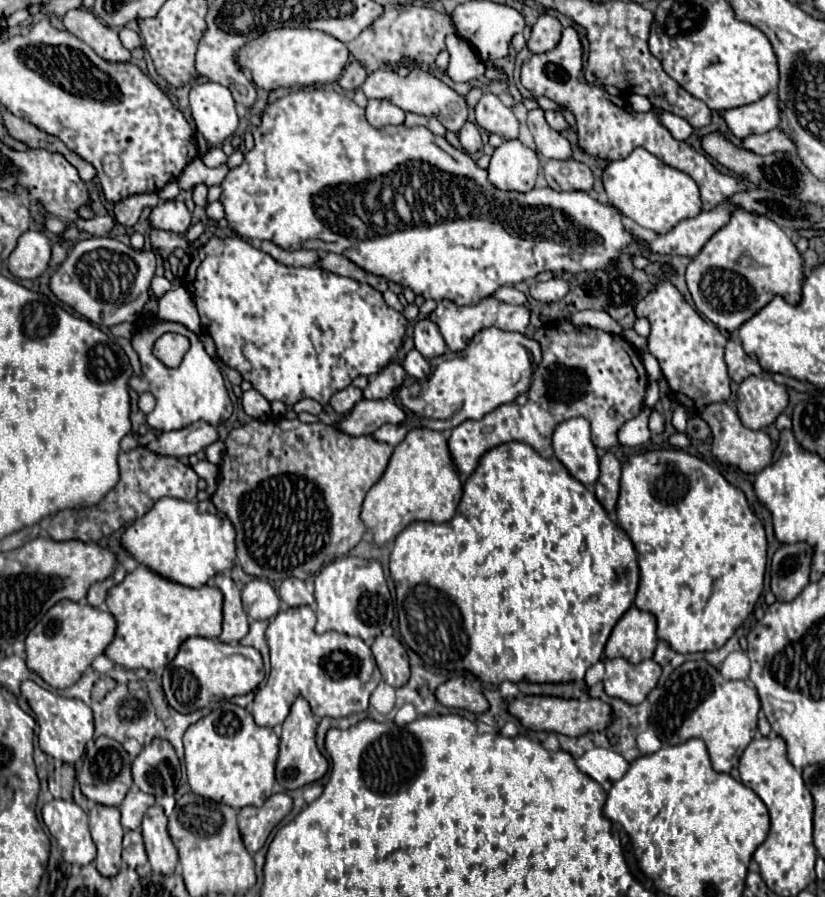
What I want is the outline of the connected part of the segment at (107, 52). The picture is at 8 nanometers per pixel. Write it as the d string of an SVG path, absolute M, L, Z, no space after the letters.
M69 10L63 16L63 26L89 44L101 58L109 62L127 62L131 60L131 52L123 48L117 38L117 32L97 20L93 12L85 10Z

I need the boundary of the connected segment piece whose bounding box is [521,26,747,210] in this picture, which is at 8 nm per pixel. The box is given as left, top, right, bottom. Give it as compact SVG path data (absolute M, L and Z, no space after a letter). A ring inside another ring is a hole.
M573 26L562 30L561 42L551 52L531 56L521 70L521 84L535 96L547 96L549 100L567 106L573 116L577 118L577 136L579 146L597 158L603 160L621 160L629 156L635 148L643 146L653 156L657 156L661 162L669 164L671 168L677 168L685 174L689 174L699 190L703 200L703 210L713 210L717 204L725 202L733 192L745 192L745 182L737 176L721 174L703 154L693 150L687 142L679 142L671 136L671 132L659 122L659 116L655 110L649 110L645 114L633 112L627 104L617 104L611 94L607 94L599 86L589 86L587 82L579 82L579 72L583 64L583 48L579 48L579 34ZM539 58L539 62L537 62Z

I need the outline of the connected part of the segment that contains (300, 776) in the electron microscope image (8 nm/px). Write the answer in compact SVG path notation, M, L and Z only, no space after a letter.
M299 696L293 702L289 716L283 722L283 732L281 732L281 742L279 742L279 758L277 758L277 766L275 766L275 780L285 790L295 790L305 784L311 784L311 782L319 780L329 768L325 756L317 750L315 728L317 728L317 722L309 708L309 702L303 696Z

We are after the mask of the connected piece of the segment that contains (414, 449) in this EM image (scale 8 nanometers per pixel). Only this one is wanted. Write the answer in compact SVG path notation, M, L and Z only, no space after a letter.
M413 428L407 432L405 440L395 446L393 456L387 464L387 470L377 480L377 484L373 484L373 488L367 492L361 506L361 520L367 526L367 530L373 534L375 546L391 546L397 534L403 528L407 528L411 522L417 522L417 520L435 522L435 524L449 522L457 510L461 494L463 494L463 484L451 462L447 440L441 436L441 432L435 432L431 428Z

